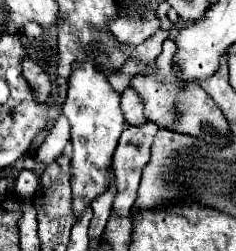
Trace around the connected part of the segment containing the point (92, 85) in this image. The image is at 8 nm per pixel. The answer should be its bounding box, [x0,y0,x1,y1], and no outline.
[63,63,125,219]

